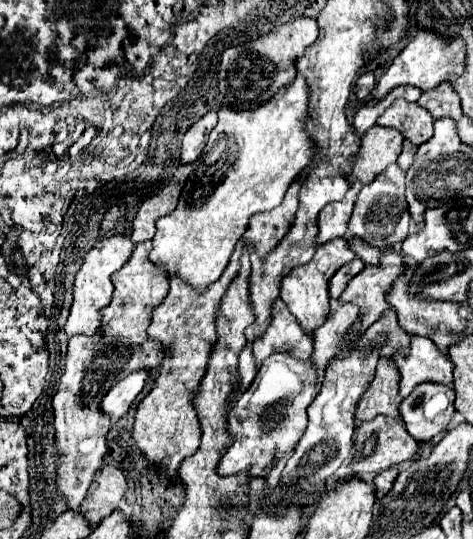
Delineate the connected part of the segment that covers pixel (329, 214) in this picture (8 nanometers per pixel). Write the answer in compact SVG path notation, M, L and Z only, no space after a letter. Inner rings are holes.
M353 180L349 184L349 196L345 196L339 202L329 202L319 212L319 228L327 228L327 230L319 232L317 244L323 244L327 240L339 238L339 236L345 236L347 222L349 222L349 216L351 216L351 210L353 210L353 204L355 204L355 198L357 198L359 190L361 190L361 182ZM335 228L345 228L345 230L335 230Z

